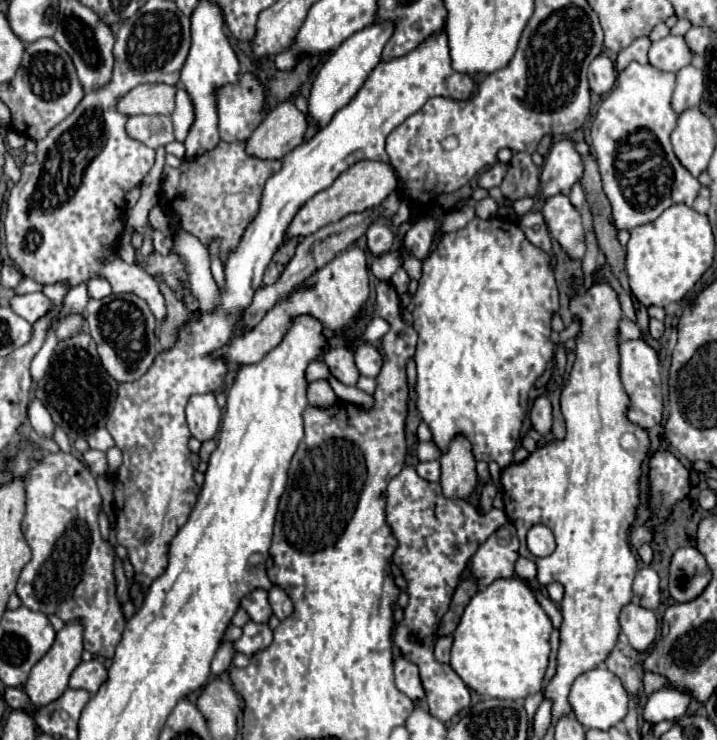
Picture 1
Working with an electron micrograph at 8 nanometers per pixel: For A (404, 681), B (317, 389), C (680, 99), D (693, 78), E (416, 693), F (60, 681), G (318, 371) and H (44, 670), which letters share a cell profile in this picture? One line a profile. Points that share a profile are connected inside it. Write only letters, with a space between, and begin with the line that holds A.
A E
B
C D
F H
G

